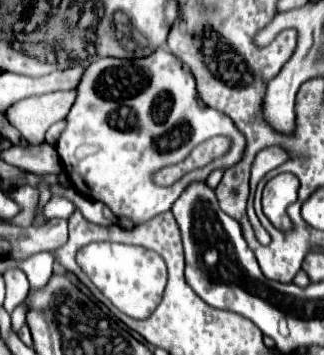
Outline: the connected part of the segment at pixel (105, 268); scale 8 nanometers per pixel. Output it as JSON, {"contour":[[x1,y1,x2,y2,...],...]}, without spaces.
{"contour":[[89,244,77,254,79,268,89,276,89,280,101,290,101,294,123,314,131,318,147,318,161,302,167,268,159,254,145,250,141,246,127,244]]}

